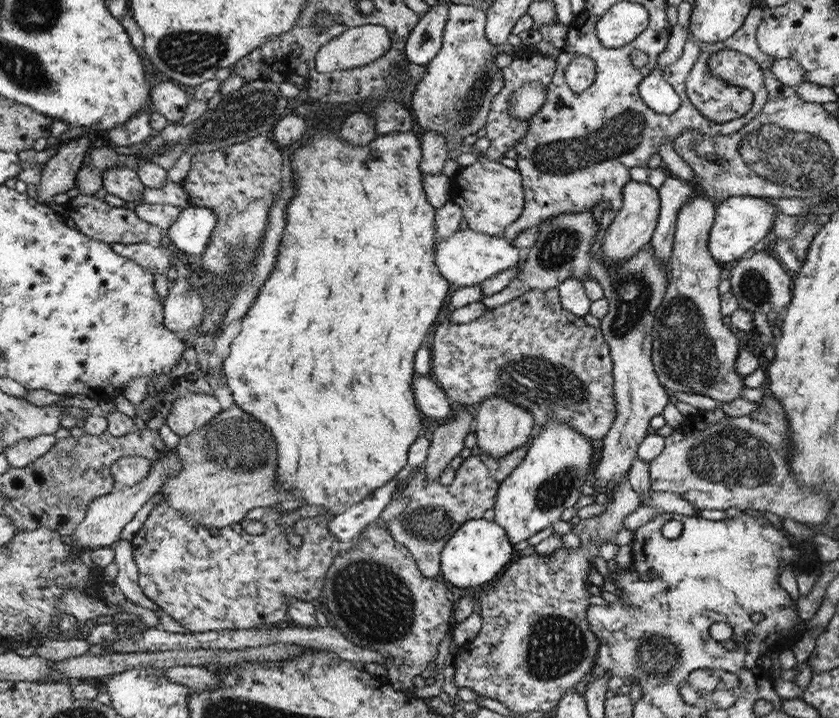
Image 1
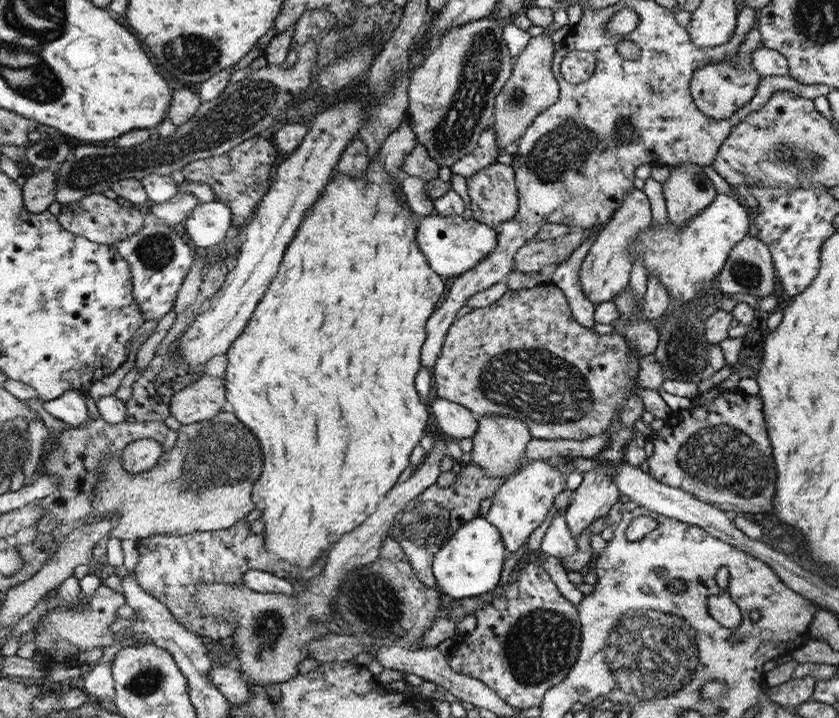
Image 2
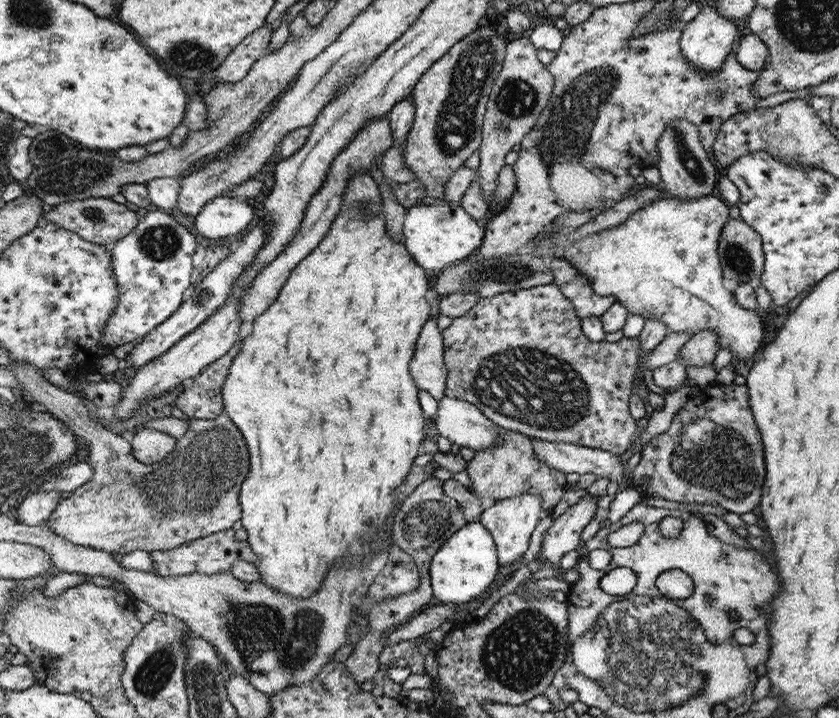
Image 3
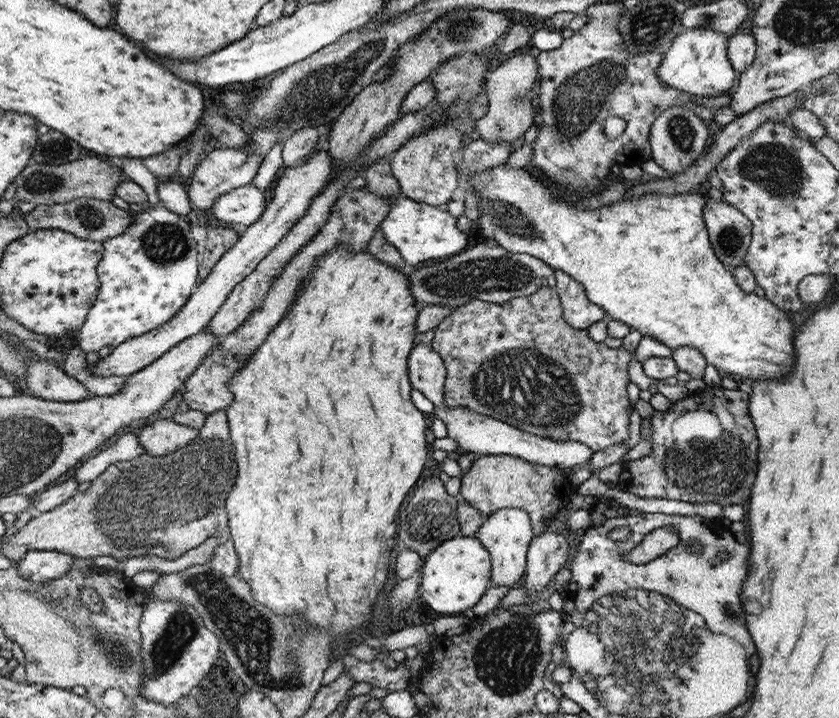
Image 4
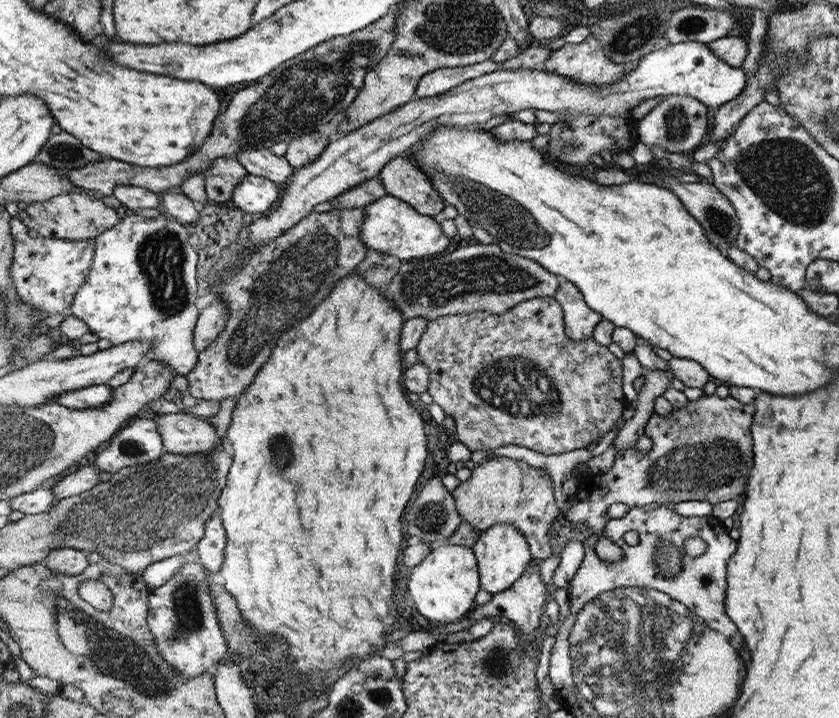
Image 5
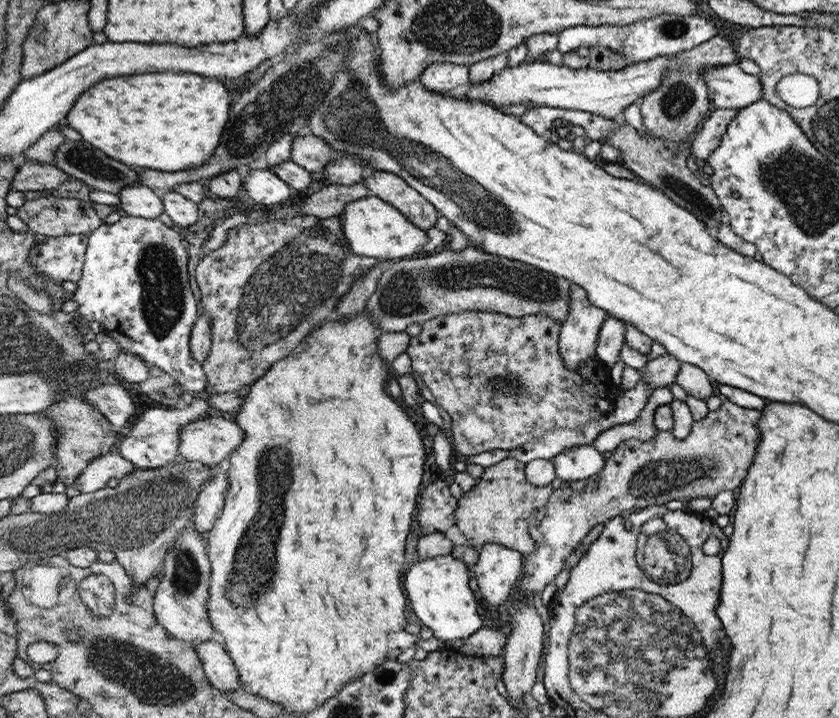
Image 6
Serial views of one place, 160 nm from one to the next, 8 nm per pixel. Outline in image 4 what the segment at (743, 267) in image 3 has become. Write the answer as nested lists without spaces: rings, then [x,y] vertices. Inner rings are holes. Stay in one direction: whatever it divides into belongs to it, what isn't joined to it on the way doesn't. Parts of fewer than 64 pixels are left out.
[[[707,195],[704,198],[703,219],[716,258],[728,268],[745,264],[752,223],[730,203],[724,200],[717,202]]]

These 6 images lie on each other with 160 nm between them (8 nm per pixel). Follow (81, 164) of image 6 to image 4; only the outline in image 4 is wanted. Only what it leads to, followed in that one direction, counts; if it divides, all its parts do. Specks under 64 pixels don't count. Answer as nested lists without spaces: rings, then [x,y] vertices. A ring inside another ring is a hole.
[[[50,129],[48,133],[38,136],[38,143],[31,157],[38,164],[61,165],[76,160],[76,158],[82,158],[82,156],[84,156],[84,147],[80,148],[75,140]]]

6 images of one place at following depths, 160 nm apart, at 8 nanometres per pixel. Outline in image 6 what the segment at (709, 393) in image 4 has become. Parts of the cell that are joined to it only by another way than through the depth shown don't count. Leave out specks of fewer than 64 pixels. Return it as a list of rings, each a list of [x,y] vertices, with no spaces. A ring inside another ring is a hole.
[[[726,400],[721,402],[720,408],[709,410],[706,416],[696,421],[685,439],[677,439],[670,431],[658,431],[649,441],[626,439],[613,450],[613,455],[607,459],[598,475],[584,480],[566,481],[564,488],[554,488],[546,503],[544,518],[530,524],[528,529],[532,540],[536,542],[536,551],[524,555],[523,575],[518,582],[522,598],[532,599],[537,592],[541,593],[547,584],[554,583],[572,551],[583,542],[596,524],[605,523],[624,510],[642,509],[655,504],[664,506],[670,500],[689,502],[698,497],[713,499],[723,490],[737,491],[756,456],[756,447],[761,435],[757,427],[760,415],[761,410],[744,408]]]

